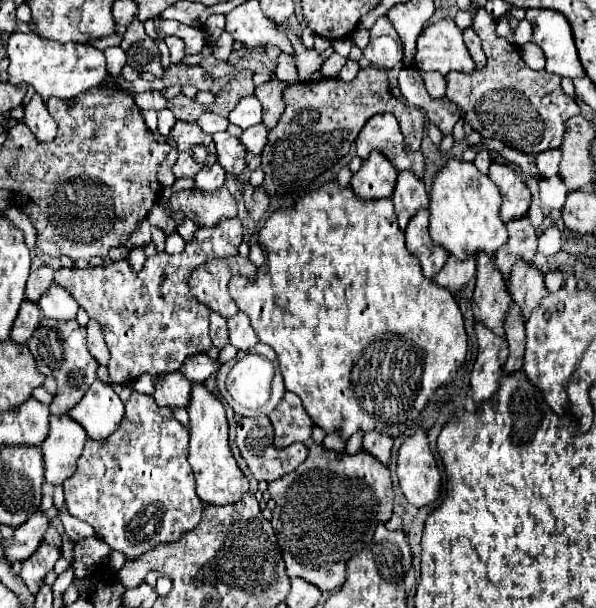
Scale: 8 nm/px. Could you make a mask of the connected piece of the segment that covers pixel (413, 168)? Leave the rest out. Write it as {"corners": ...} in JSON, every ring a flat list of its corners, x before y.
{"corners":[[375,114,357,136,357,156,367,160,373,150,379,150,397,172,413,172,417,178,423,178,425,158,421,152,403,152,403,134,399,134,399,124,393,114]]}

